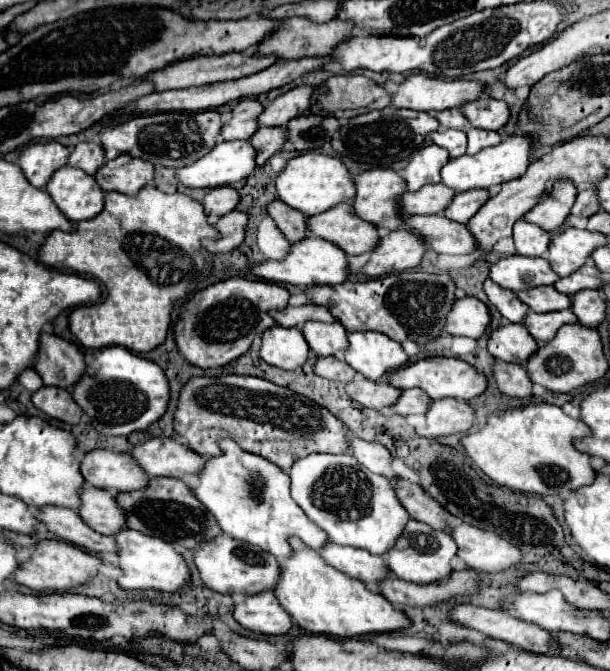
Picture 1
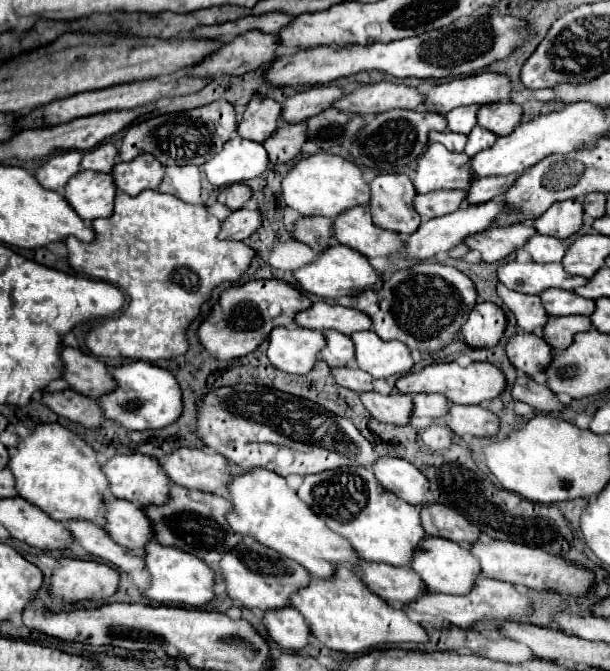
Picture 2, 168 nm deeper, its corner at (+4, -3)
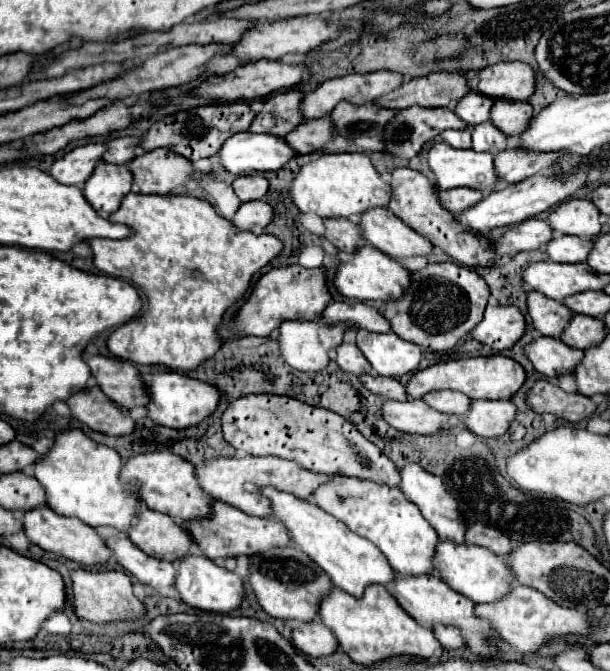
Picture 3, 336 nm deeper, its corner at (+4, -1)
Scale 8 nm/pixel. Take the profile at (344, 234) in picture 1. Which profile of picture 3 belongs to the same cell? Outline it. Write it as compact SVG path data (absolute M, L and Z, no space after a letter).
M373 207L359 215L359 227L363 239L389 255L395 261L401 261L411 255L427 255L431 243L407 227L385 207Z

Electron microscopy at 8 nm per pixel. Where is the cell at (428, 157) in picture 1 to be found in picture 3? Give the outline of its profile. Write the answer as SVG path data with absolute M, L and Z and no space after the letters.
M435 141L429 149L429 167L433 171L433 185L437 189L485 189L497 183L493 171L493 157L489 153L475 153L471 149L455 149L443 141Z

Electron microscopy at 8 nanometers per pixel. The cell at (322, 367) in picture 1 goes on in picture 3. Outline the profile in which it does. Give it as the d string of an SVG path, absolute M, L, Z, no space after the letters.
M361 375L359 381L375 395L383 395L387 399L397 399L397 401L405 401L407 393L405 387L393 379L393 377L381 377L381 375Z

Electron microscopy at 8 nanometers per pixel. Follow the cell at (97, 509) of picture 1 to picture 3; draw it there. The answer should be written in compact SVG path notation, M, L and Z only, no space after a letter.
M139 509L137 523L129 527L127 537L143 553L171 563L177 557L187 555L193 545L189 543L189 535L181 531L181 525L177 525L169 515L151 509Z

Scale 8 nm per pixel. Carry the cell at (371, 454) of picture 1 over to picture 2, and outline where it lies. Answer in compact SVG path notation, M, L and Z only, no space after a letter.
M379 457L371 469L377 481L399 499L417 507L429 505L429 479L413 463L395 457Z

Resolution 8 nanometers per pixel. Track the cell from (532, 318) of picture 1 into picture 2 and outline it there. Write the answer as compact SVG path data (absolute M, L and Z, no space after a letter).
M567 315L567 317L551 317L543 329L543 339L557 351L567 349L573 343L573 337L579 331L589 331L593 325L585 315Z

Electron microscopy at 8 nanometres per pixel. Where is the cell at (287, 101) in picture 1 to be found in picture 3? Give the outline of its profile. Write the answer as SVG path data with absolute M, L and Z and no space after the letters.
M375 71L375 73L365 73L365 75L345 75L339 79L329 79L325 83L321 83L321 87L313 89L311 93L307 93L301 101L301 113L305 119L319 119L329 115L335 105L339 101L349 101L353 105L361 105L361 103L371 103L375 99L379 99L381 95L389 93L393 87L399 87L399 83L403 81L401 75L393 75L391 71Z

